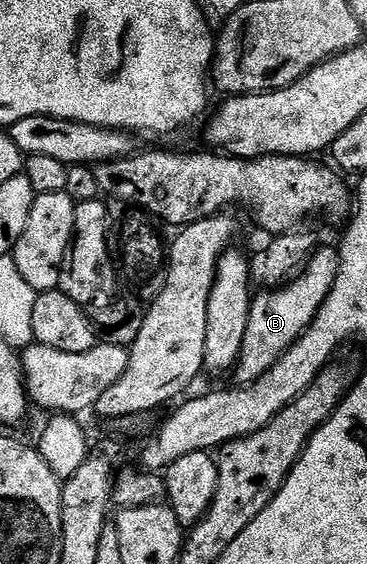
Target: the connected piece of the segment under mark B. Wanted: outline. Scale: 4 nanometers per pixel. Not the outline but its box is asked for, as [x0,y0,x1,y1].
[232,246,337,385]

